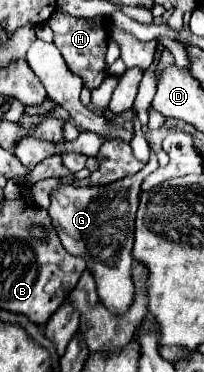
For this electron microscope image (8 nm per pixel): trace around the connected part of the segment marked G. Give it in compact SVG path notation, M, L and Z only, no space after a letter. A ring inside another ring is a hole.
M150 157L148 163L140 173L136 175L128 175L124 179L118 179L114 183L108 185L90 185L90 187L72 187L72 185L62 185L56 191L50 193L50 207L48 207L48 215L52 221L52 227L56 229L62 247L72 253L72 255L80 255L86 259L88 263L88 271L94 275L96 287L98 287L98 297L100 301L106 305L108 311L116 313L116 315L124 315L132 301L134 301L134 279L132 279L132 243L134 243L134 215L138 209L138 195L140 195L140 181L152 173L158 167L156 157Z

